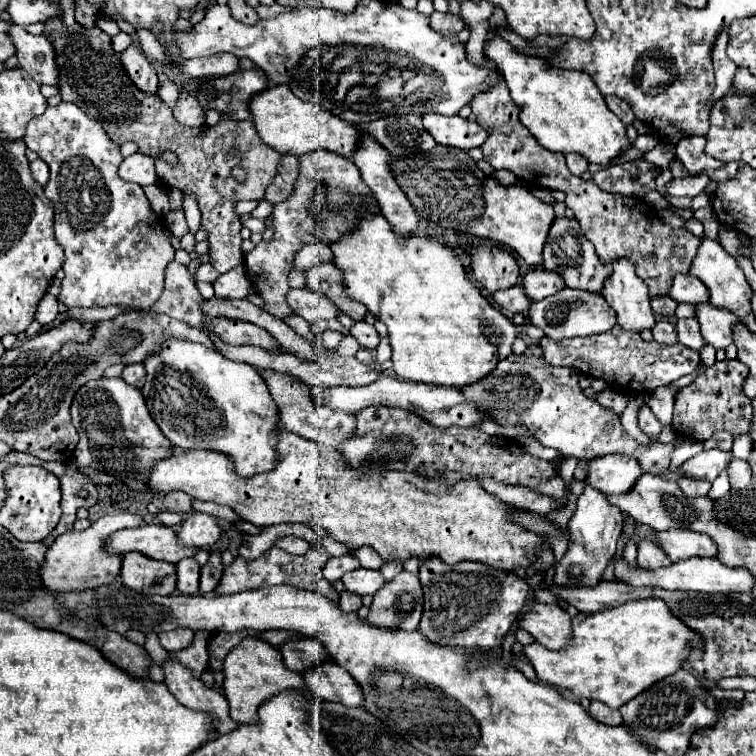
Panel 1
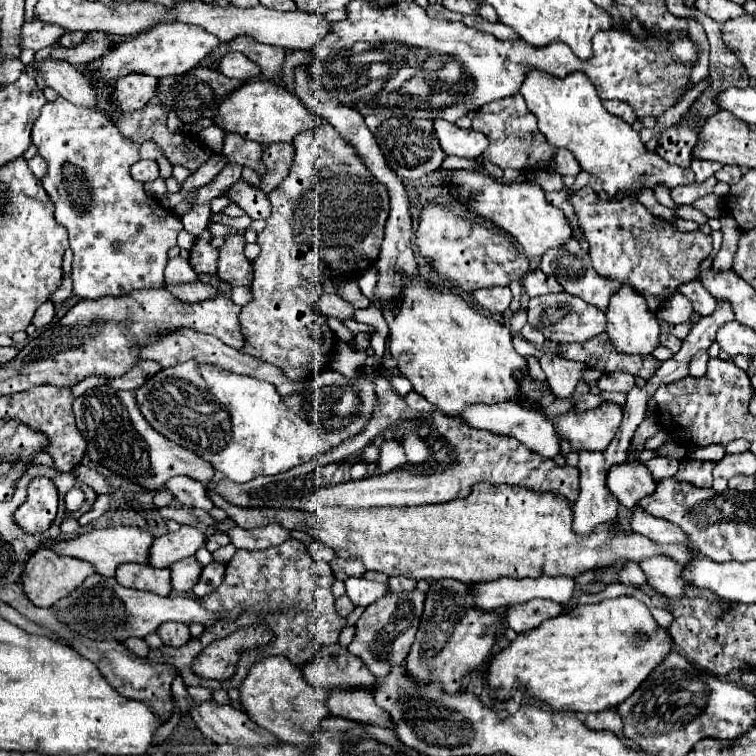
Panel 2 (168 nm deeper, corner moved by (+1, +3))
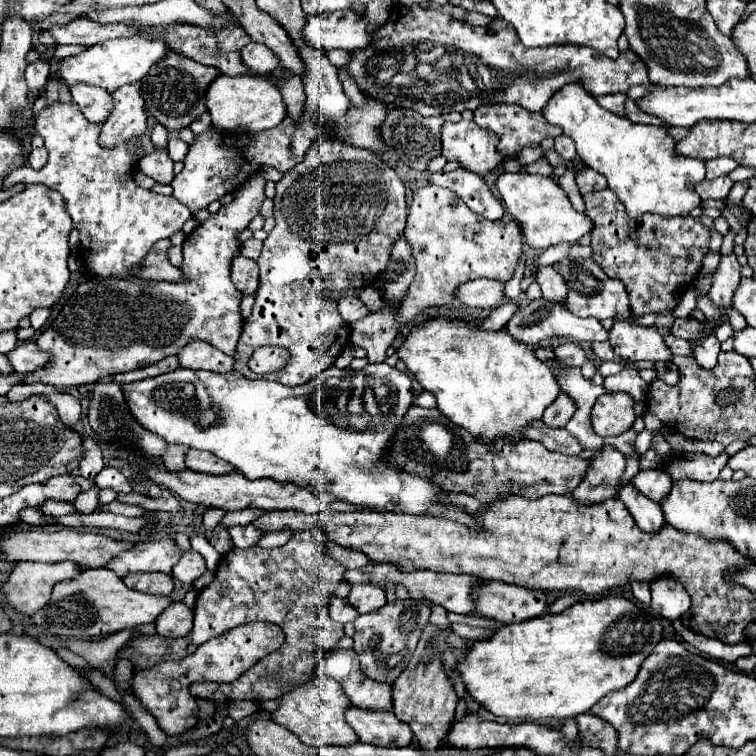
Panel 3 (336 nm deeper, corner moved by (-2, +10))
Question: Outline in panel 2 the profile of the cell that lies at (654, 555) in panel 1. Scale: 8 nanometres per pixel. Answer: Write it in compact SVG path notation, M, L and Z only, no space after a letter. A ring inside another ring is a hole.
M654 555L654 557L646 557L640 563L640 567L646 573L646 581L660 595L670 599L682 597L682 591L684 591L684 583L680 579L682 567L674 563L674 559L670 559L668 555Z

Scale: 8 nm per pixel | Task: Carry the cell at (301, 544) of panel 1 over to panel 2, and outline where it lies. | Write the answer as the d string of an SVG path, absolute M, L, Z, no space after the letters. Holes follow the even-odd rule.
M312 541L310 547L308 547L308 551L310 551L310 555L312 555L316 561L326 561L326 563L330 563L332 559L336 559L334 551L332 551L330 547L326 547L324 543L318 543L318 541Z

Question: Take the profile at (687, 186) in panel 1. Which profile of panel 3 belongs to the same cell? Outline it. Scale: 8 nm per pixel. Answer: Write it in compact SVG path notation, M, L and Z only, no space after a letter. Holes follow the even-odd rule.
M721 176L719 180L703 180L701 184L695 186L695 192L707 200L707 198L715 198L715 200L723 200L729 196L731 188L733 188L733 180L727 176Z

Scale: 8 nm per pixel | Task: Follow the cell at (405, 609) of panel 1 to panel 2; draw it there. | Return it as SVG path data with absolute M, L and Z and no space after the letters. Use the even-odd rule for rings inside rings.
M418 587L400 593L388 591L382 599L378 599L378 603L366 607L362 617L356 621L356 635L354 641L348 645L348 651L358 655L376 677L386 675L392 665L400 665L406 661L406 655L410 651L410 645L420 623L422 609L424 593Z

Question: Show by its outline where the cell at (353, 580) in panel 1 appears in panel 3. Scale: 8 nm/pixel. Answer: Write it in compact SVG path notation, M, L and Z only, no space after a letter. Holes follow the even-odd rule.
M355 584L347 600L353 608L357 608L359 614L375 612L377 608L383 608L387 604L385 590L375 584Z

